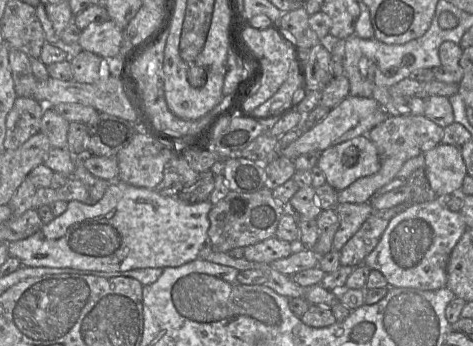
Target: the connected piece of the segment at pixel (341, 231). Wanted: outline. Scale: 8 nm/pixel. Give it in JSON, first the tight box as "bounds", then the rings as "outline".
{"bounds":[332,202,376,251],"outline":[[[366,202],[361,204],[338,203],[336,211],[340,226],[334,236],[332,250],[340,251],[376,210],[369,202]]]}

